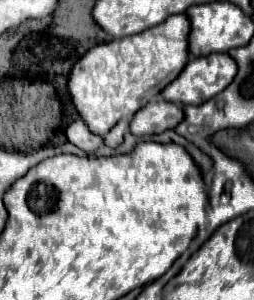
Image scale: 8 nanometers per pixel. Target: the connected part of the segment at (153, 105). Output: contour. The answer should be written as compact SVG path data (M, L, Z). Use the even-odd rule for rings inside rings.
M153 100L145 110L139 110L131 120L131 132L135 136L153 136L161 134L165 130L173 130L177 124L181 124L185 118L185 112L181 106L167 102L167 100Z

